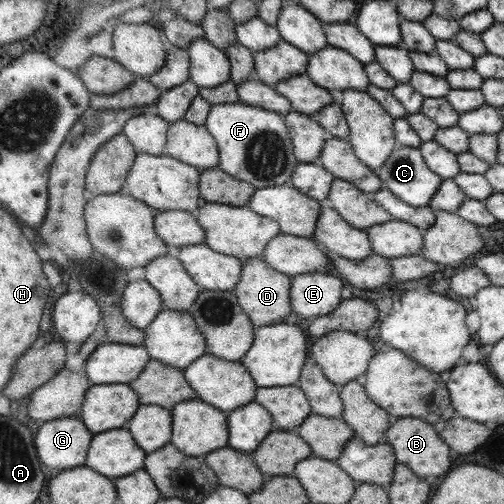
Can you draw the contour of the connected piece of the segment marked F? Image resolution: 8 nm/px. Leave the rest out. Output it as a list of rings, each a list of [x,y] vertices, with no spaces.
[[[238,100],[211,105],[204,126],[218,149],[217,168],[222,172],[252,184],[255,189],[289,183],[291,172],[299,160],[293,154],[292,141],[282,115]]]

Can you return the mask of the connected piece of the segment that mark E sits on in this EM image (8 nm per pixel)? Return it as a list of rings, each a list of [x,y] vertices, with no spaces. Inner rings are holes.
[[[325,271],[299,273],[292,277],[289,302],[293,314],[303,321],[333,312],[343,298],[343,282],[343,278]]]

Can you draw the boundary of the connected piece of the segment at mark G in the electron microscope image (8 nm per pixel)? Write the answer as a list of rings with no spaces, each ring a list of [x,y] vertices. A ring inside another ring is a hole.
[[[77,415],[65,416],[43,422],[34,436],[34,446],[42,464],[55,473],[83,465],[91,437],[93,433]]]

